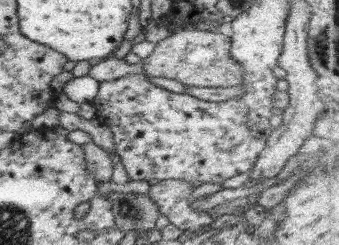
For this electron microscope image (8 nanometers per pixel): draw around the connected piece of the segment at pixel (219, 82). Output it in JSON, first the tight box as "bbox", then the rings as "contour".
{"bbox":[140,30,241,86],"contour":[[[178,30],[158,41],[140,63],[146,76],[165,77],[186,86],[238,86],[241,82],[241,67],[230,57],[230,44],[230,38],[216,31]]]}

